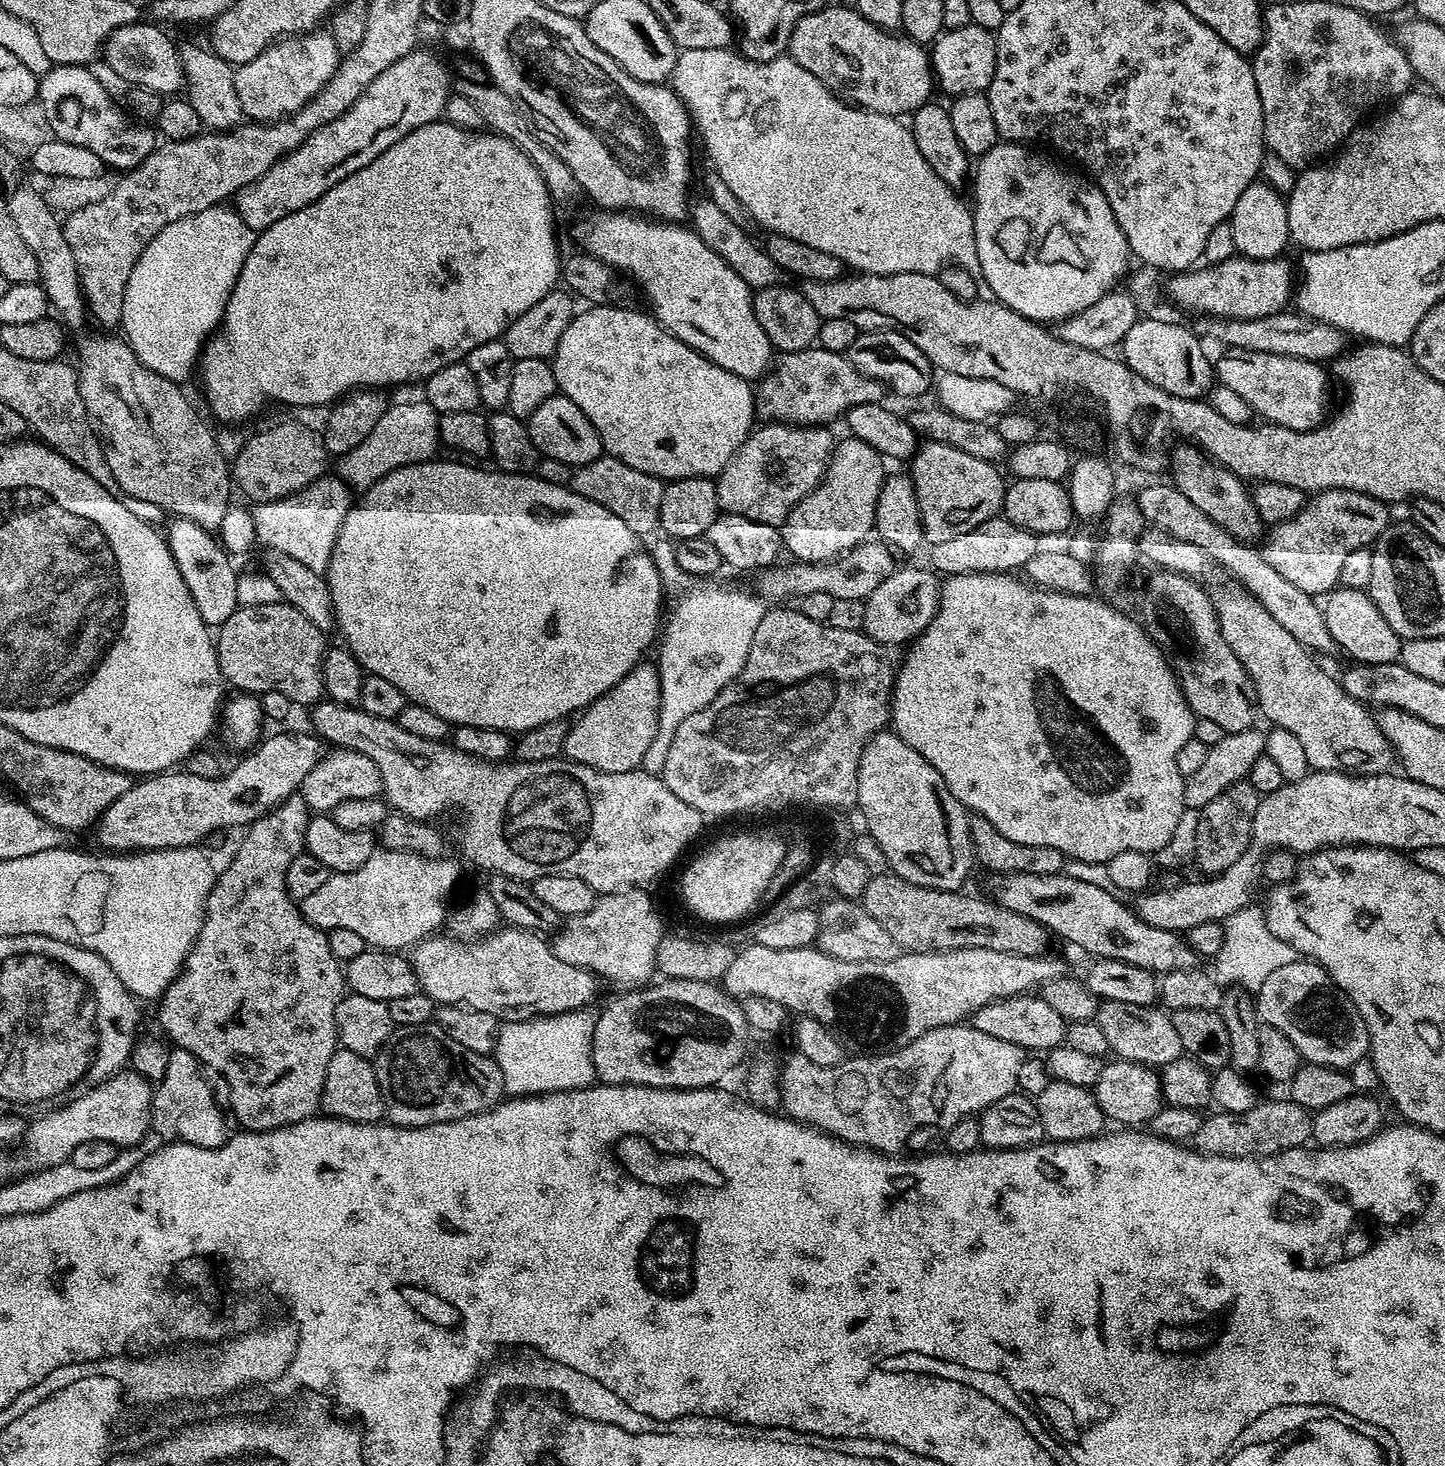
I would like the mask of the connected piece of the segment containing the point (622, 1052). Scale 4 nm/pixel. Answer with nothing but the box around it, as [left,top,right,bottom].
[592,978,750,1088]

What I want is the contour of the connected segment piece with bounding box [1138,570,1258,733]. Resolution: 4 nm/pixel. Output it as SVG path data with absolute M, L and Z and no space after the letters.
M1163 570L1153 571L1153 576L1144 584L1144 593L1140 596L1139 619L1144 631L1162 649L1176 673L1182 694L1190 706L1193 716L1207 718L1217 726L1222 726L1225 733L1241 732L1253 727L1258 720L1258 705L1256 703L1256 688L1251 678L1246 674L1242 662L1234 658L1234 650L1226 646L1226 638L1222 638L1222 630L1218 626L1216 607L1212 604L1212 596L1204 593L1199 583L1177 572Z

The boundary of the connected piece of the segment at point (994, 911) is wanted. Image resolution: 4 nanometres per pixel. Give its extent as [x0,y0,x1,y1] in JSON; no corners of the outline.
[862,874,1050,956]

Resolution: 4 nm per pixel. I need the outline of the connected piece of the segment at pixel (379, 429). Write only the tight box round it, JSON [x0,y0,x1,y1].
[335,398,441,494]

